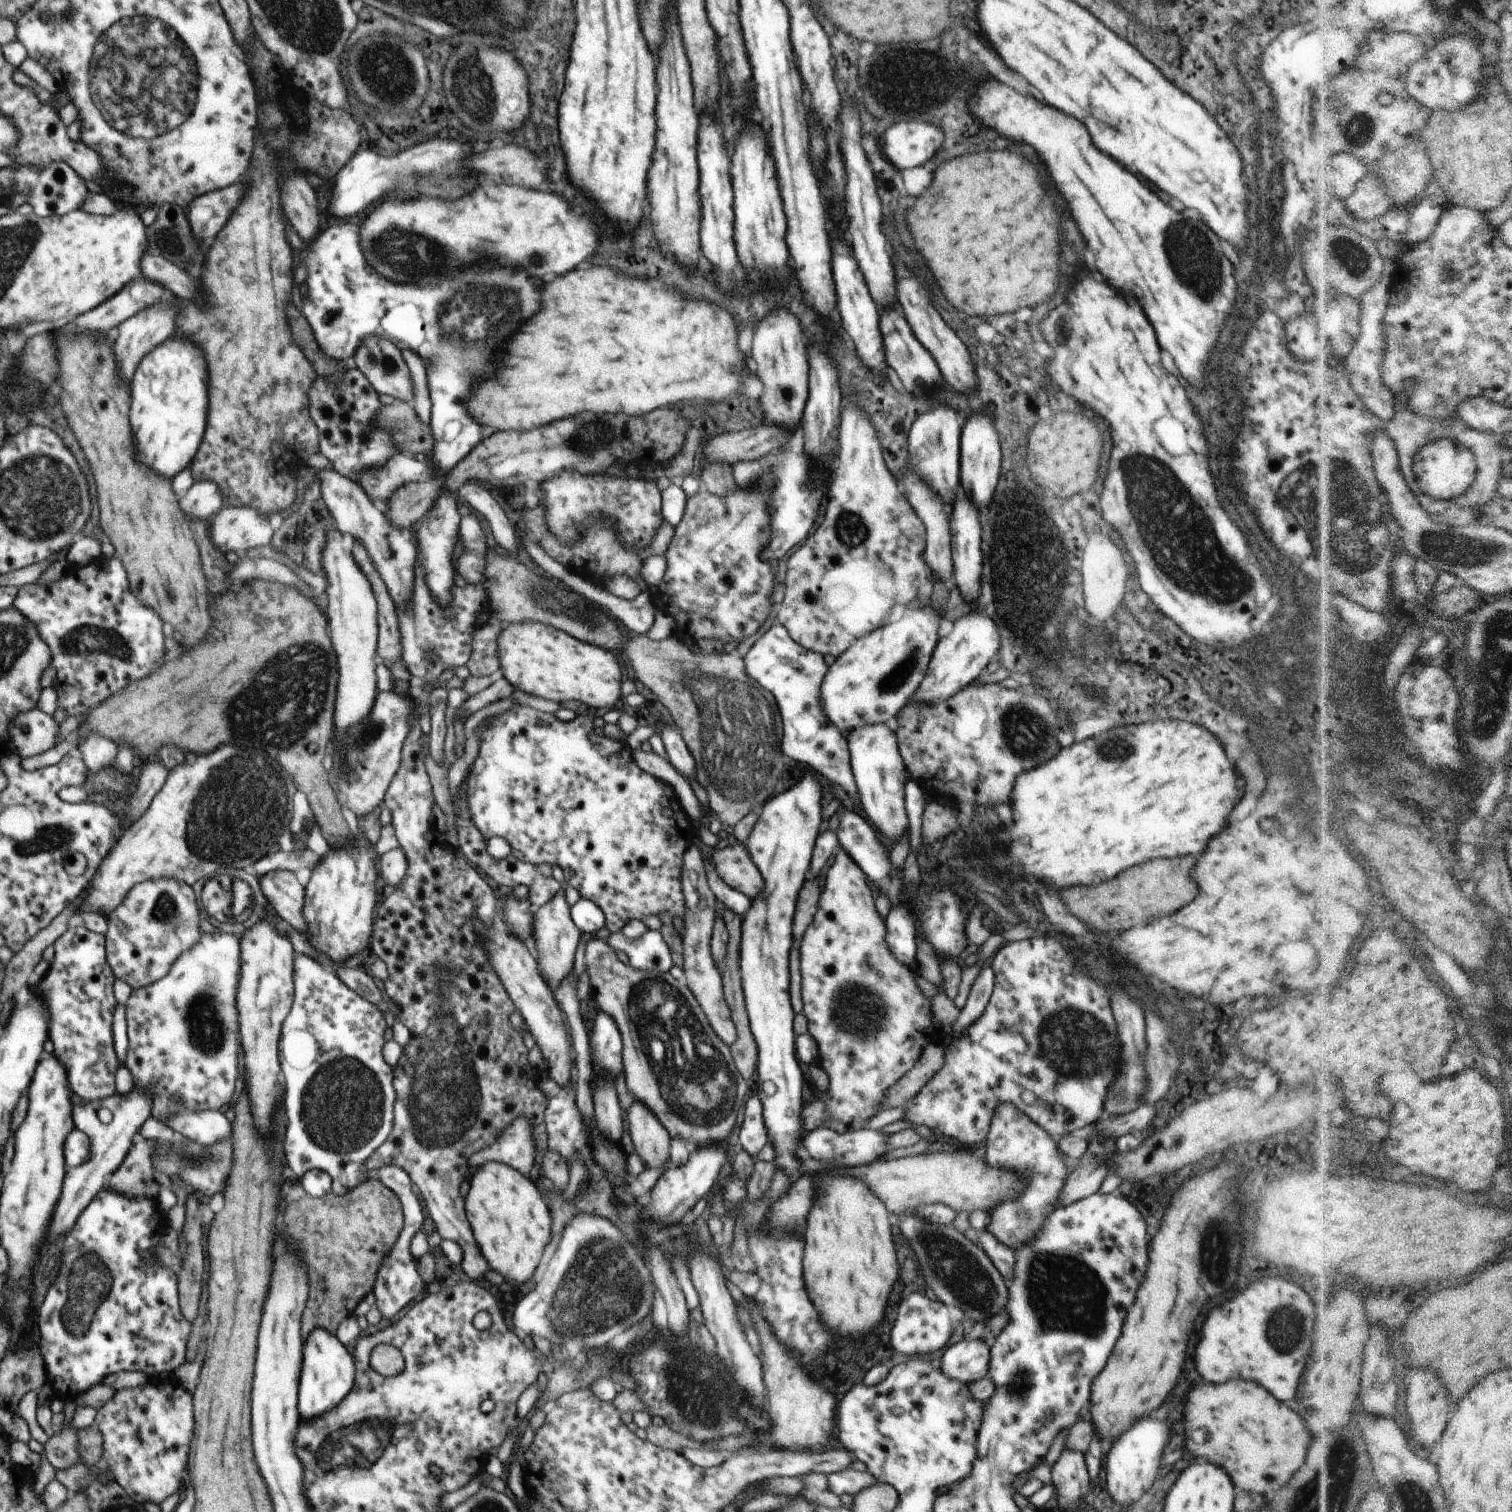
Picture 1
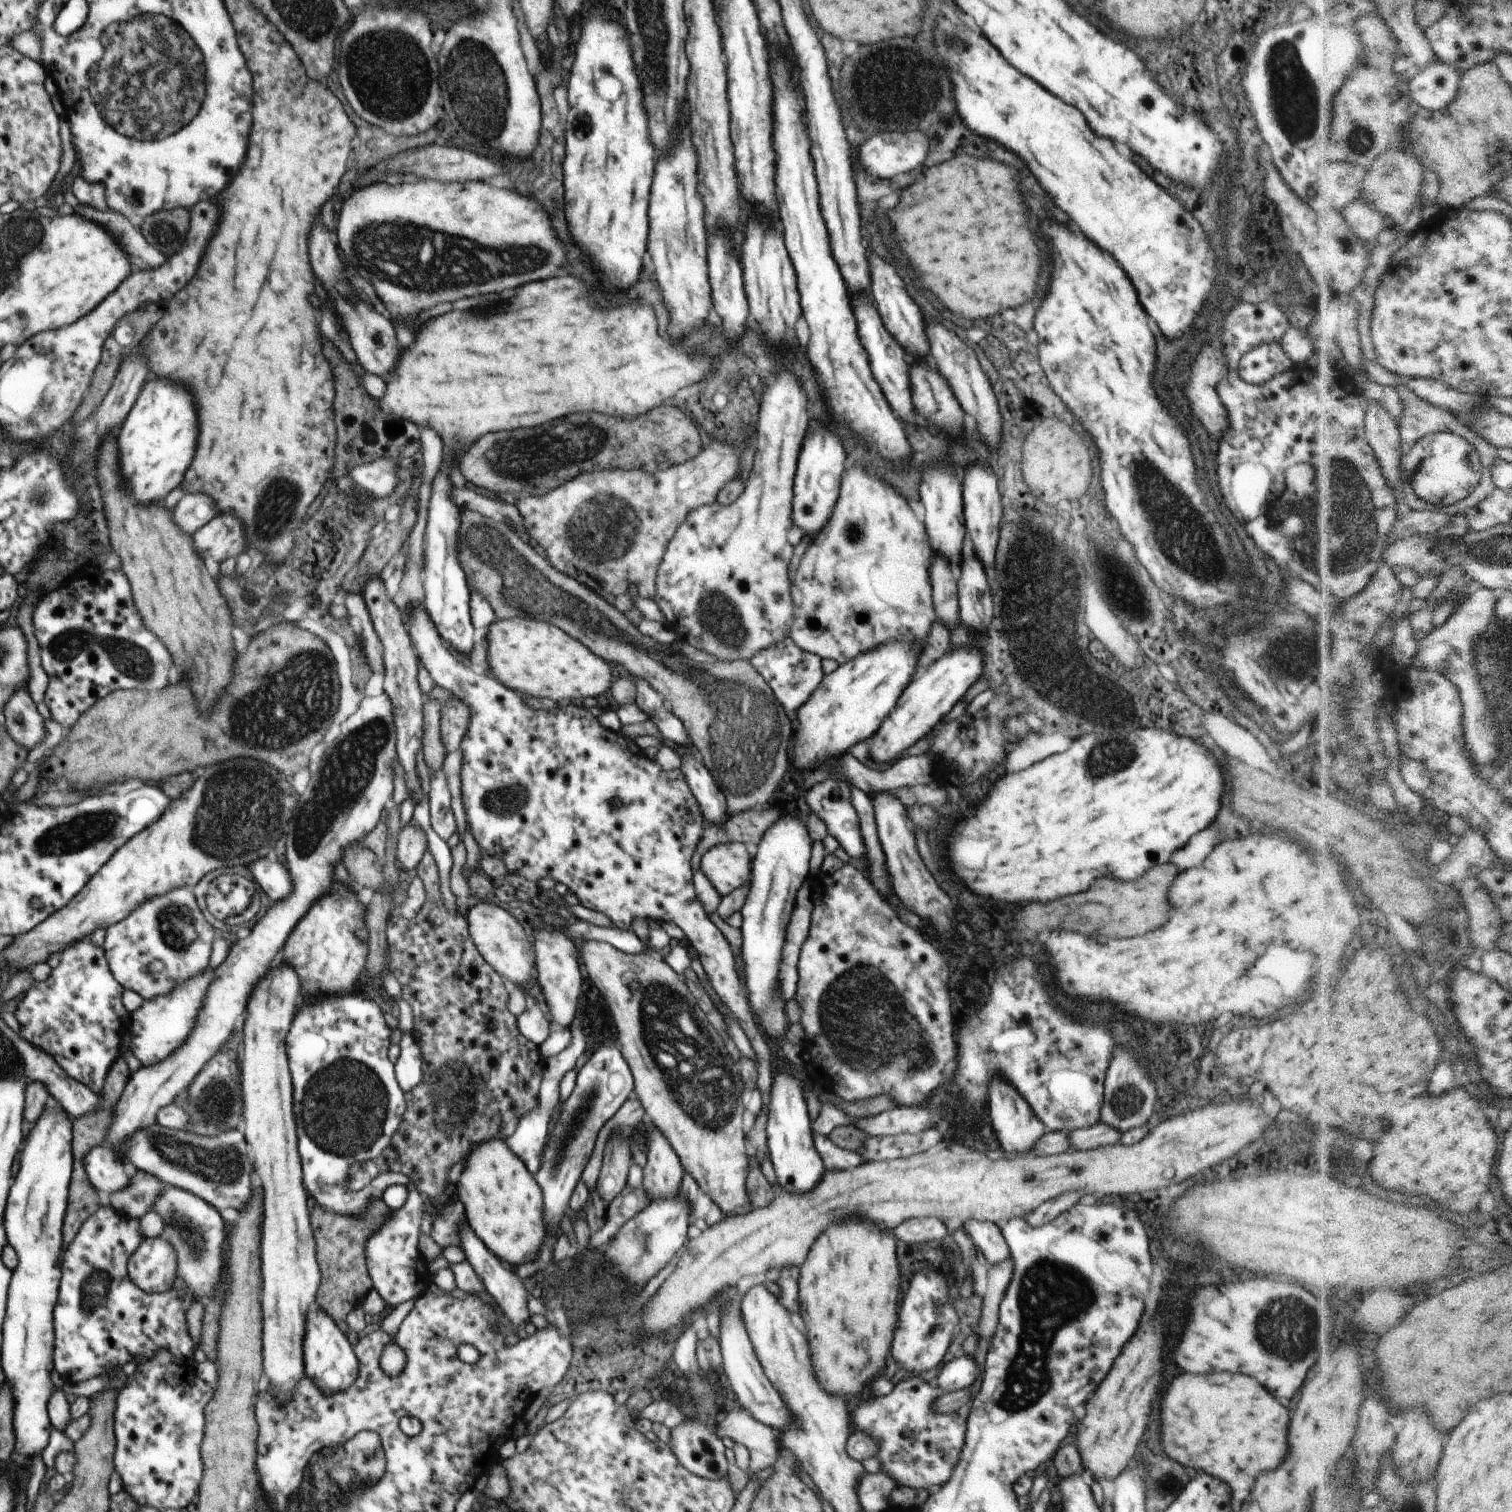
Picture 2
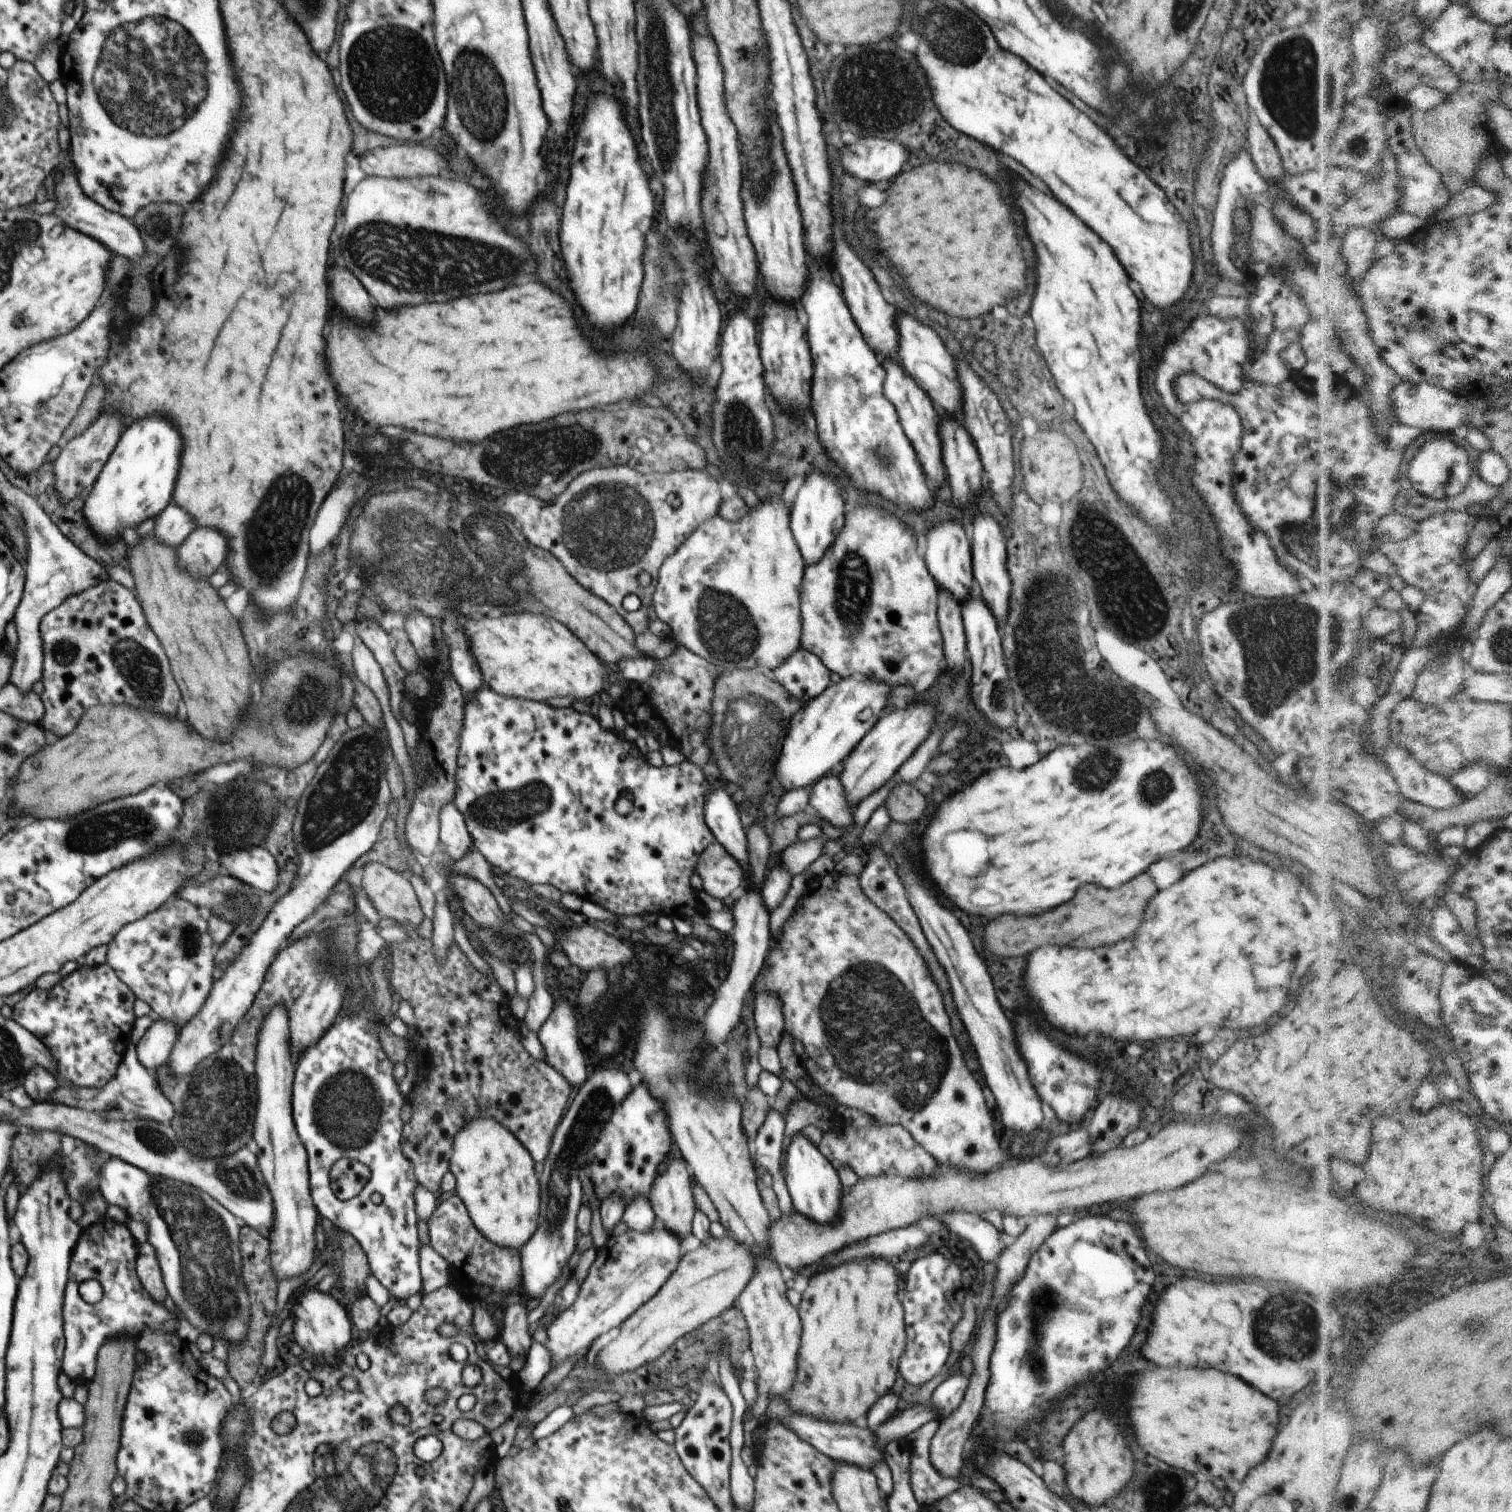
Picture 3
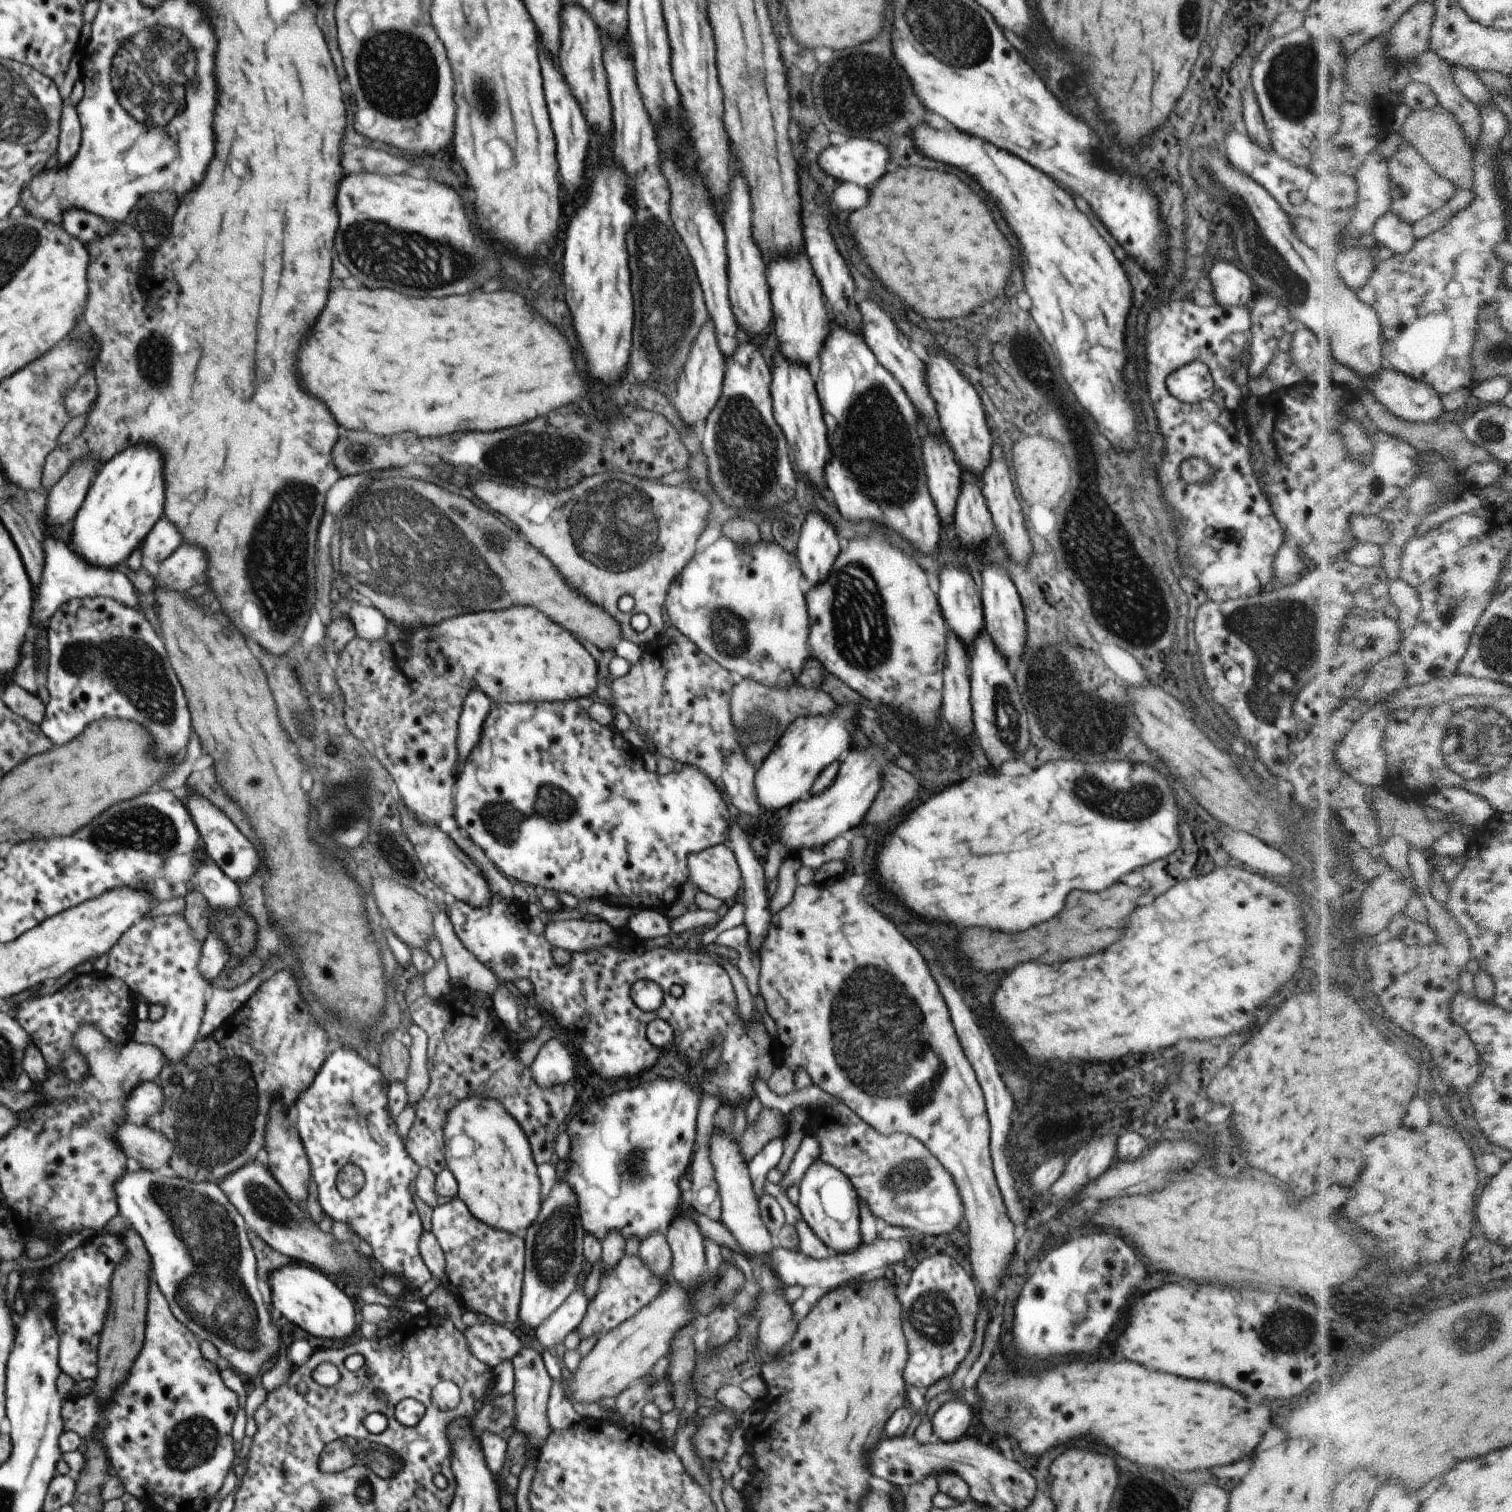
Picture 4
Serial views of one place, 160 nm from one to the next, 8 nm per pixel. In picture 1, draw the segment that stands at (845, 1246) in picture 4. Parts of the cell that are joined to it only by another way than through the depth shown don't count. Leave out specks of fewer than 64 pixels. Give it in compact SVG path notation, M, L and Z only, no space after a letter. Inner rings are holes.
M808 774L802 778L794 788L775 794L759 809L759 819L756 821L748 840L744 843L751 859L761 872L764 884L756 898L751 899L748 912L743 916L741 924L740 961L745 1007L749 1018L751 1033L753 1034L757 1051L758 1062L755 1075L757 1095L763 1104L763 1113L769 1141L775 1150L774 1164L790 1180L796 1179L803 1170L803 1161L796 1153L805 1134L805 1126L801 1119L803 1111L802 1092L804 1092L804 1078L798 1065L795 1051L794 1029L792 1027L795 1012L791 1005L789 993L789 952L793 943L793 918L799 890L808 878L814 845L822 826L822 792L818 782Z

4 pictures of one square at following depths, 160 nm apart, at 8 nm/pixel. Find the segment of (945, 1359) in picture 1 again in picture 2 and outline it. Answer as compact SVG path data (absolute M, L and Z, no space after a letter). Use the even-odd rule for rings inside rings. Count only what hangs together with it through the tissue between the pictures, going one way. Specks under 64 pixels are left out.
M963 1355L942 1366L938 1377L941 1393L960 1391L971 1386L979 1375L979 1366L972 1356Z

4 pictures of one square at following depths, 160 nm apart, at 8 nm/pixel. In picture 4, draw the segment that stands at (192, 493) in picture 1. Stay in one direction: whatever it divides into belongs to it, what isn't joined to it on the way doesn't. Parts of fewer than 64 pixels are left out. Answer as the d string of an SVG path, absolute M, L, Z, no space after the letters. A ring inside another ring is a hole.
M163 516L143 540L141 556L154 562L165 561L182 544L180 536L177 526Z

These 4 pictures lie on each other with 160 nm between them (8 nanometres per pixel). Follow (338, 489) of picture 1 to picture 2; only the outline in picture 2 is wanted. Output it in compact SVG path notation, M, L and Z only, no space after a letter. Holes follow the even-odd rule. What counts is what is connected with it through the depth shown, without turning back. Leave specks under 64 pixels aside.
M422 605L413 608L410 616L406 620L408 634L410 635L413 647L418 660L426 667L430 676L438 686L442 686L446 690L452 691L457 699L460 699L469 707L470 722L467 726L466 734L461 740L462 748L462 765L461 765L461 794L463 806L466 812L467 824L470 824L470 832L473 834L479 848L488 856L499 858L505 865L508 872L520 875L527 881L538 882L541 878L550 876L557 883L562 882L567 888L574 893L580 900L581 904L586 908L603 912L616 924L616 928L620 930L631 930L632 921L635 918L657 919L660 922L674 923L678 925L690 942L690 945L696 948L699 953L699 960L704 967L706 974L718 996L722 998L722 1002L732 1010L737 1016L738 1024L743 1028L753 1046L754 1058L756 1058L758 1078L757 1086L761 1090L762 1108L756 1115L754 1124L750 1126L750 1130L746 1133L750 1154L757 1160L758 1164L769 1156L769 1146L767 1141L766 1125L768 1122L769 1100L773 1083L773 1070L771 1066L772 1051L768 1042L764 1040L764 1036L760 1034L760 1028L756 1026L752 1018L752 1010L750 1009L749 999L746 998L746 990L740 987L740 980L736 973L736 960L733 955L733 948L723 935L721 930L712 922L710 914L698 900L695 886L693 885L693 868L691 860L694 851L697 849L698 843L701 841L706 820L703 812L699 807L698 801L694 798L694 794L690 790L686 782L684 773L681 768L665 771L656 761L651 761L646 757L643 750L636 745L634 740L622 734L622 732L614 732L604 728L598 718L594 717L590 710L580 703L570 703L564 707L555 707L550 711L531 708L522 698L516 696L512 689L506 688L501 682L492 678L490 674L479 672L472 668L468 663L458 659L450 650L446 641L439 635L430 616ZM619 798L623 802L623 806L619 810L615 810L612 805L612 799Z

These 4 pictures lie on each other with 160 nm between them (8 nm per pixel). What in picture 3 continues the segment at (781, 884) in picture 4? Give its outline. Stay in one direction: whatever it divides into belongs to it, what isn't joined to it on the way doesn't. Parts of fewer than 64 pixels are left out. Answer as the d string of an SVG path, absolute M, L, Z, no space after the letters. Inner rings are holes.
M822 834L819 838L809 841L796 841L794 844L785 848L781 853L781 866L784 867L792 876L802 874L808 866L823 854Z

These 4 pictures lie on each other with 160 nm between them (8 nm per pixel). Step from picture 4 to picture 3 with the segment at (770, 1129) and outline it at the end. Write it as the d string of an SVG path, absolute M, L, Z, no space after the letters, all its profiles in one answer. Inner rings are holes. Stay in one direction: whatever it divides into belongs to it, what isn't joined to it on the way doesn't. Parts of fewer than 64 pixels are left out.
M756 1087L754 1091L750 1091L746 1101L742 1104L742 1128L750 1144L752 1144L756 1138L760 1127L766 1120L765 1116L770 1108L770 1101L771 1100Z

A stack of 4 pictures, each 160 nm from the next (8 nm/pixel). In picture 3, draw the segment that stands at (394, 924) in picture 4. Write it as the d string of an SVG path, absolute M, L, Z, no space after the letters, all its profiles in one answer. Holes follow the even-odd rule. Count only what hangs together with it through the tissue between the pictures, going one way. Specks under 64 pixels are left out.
M368 863L363 867L363 870L360 888L373 903L380 916L394 920L396 924L408 932L416 931L418 926L422 924L425 915L408 878L380 863Z

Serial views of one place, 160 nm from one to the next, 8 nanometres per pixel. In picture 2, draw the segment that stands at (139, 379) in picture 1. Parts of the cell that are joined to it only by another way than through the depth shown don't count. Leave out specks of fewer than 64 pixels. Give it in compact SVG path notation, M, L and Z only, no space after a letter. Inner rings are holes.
M152 379L143 385L137 401L128 413L126 420L117 432L117 445L120 454L120 474L139 505L156 505L165 500L167 494L179 487L184 478L184 470L190 466L198 438L198 424L192 398L180 386L170 384L166 379Z

